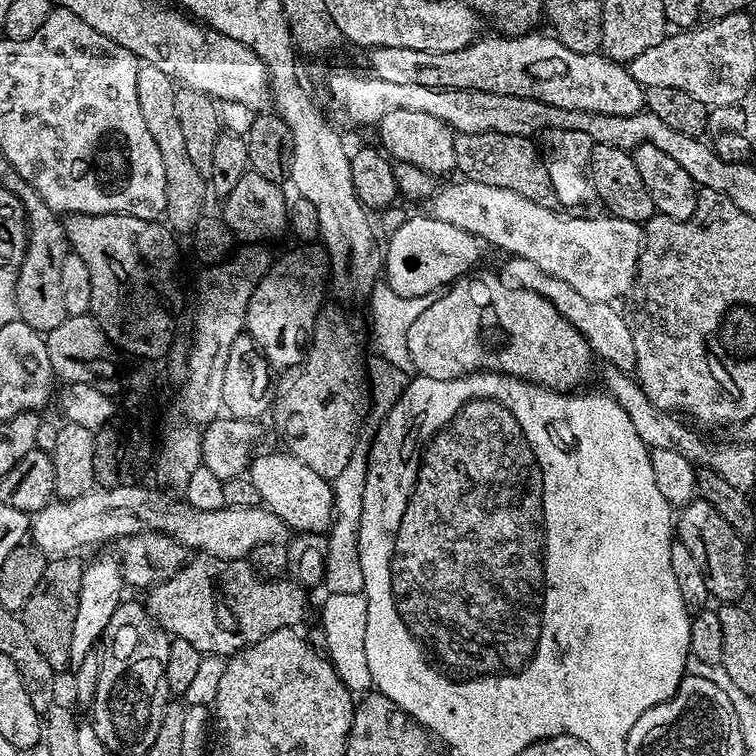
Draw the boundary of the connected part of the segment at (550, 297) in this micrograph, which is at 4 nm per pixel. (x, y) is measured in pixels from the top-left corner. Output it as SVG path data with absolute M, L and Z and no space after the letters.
M511 257L507 261L508 276L506 282L512 288L521 288L522 290L530 290L534 294L538 294L542 298L546 298L558 310L558 314L562 314L562 318L566 318L566 322L570 322L582 334L582 338L586 338L586 342L591 345L593 353L597 357L600 356L606 360L615 371L625 374L631 373L636 366L634 358L634 338L628 329L628 321L625 313L620 312L615 303L607 304L606 302L590 302L590 298L585 298L583 294L578 294L578 290L574 290L574 286L562 282L553 276L547 276L541 272L538 266L534 266L534 262L530 262L526 258Z

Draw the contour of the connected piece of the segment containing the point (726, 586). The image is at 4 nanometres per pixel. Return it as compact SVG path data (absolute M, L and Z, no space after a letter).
M699 498L693 499L687 508L692 512L692 524L696 524L696 540L678 542L686 546L694 562L702 566L709 597L720 604L736 604L743 601L740 599L748 592L748 575L750 575L749 549L744 548L745 537L739 536L734 526L730 526L730 522L726 522L726 518L722 518L722 514L718 514L718 510L711 508L706 501Z

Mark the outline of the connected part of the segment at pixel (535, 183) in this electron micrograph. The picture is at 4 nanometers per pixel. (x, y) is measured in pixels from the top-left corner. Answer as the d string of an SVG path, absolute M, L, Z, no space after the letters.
M461 133L454 142L456 168L459 175L465 180L482 182L482 186L502 186L502 190L514 190L514 194L522 194L522 198L530 198L530 202L538 202L538 206L559 209L558 194L554 194L554 186L550 182L548 165L545 157L536 153L533 141L527 136L498 136L495 134L474 134L473 136Z

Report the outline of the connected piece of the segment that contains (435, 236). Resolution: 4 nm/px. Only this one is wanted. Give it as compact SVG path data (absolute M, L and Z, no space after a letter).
M427 214L421 216L407 217L403 224L389 235L388 248L387 244L384 250L384 278L386 283L392 288L396 295L402 298L421 298L430 296L442 289L445 289L458 275L456 264L472 264L474 266L480 256L481 241L475 236L453 226L448 222L439 222Z

